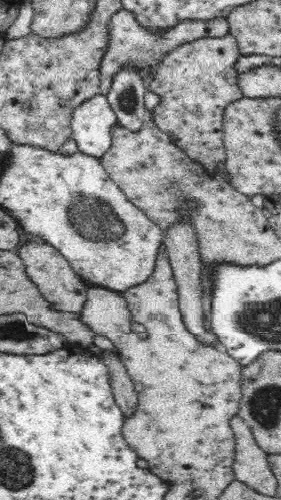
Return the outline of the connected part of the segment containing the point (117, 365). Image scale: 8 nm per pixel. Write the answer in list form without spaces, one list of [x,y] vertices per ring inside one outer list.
[[[103,351],[100,358],[110,370],[113,398],[118,403],[123,418],[130,418],[137,411],[138,405],[133,381],[129,378],[118,351],[114,354]]]

